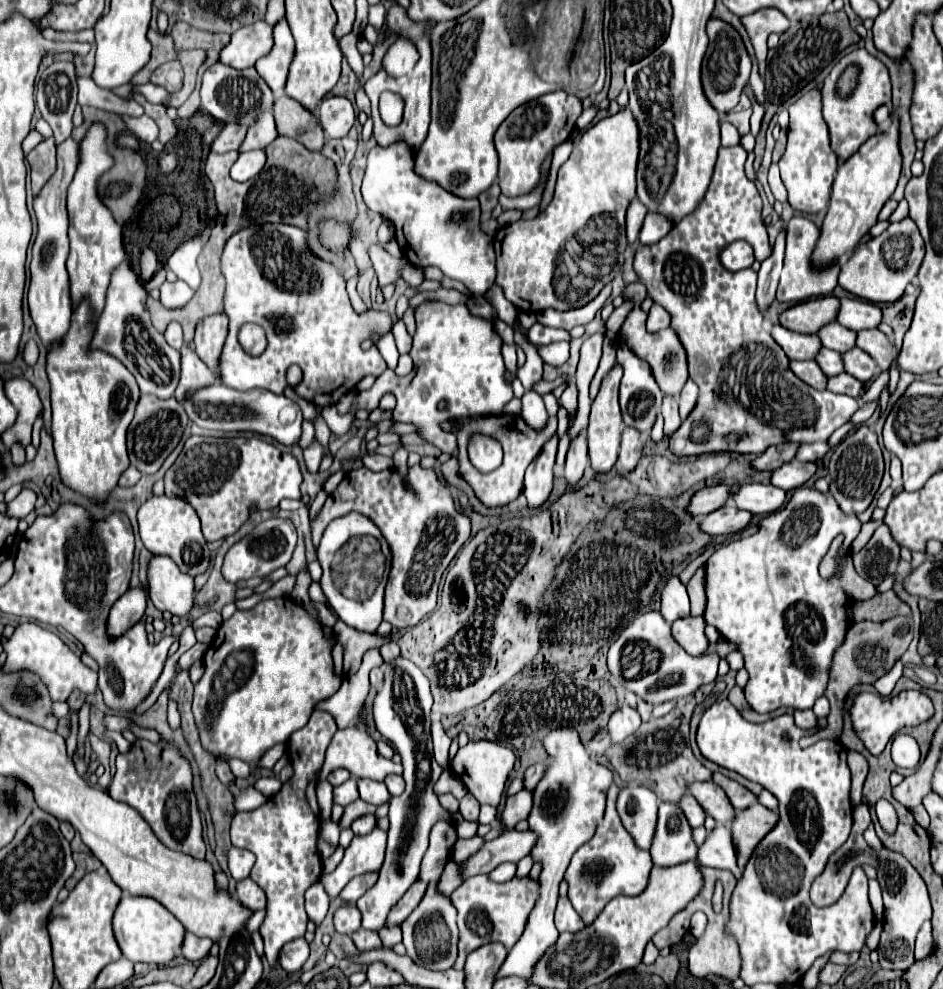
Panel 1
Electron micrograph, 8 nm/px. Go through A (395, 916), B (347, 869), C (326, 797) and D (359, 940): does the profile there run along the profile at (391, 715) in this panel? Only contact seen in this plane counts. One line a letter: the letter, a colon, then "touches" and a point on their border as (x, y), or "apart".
A: touches (397, 901)
B: touches (384, 852)
C: apart
D: touches (369, 929)

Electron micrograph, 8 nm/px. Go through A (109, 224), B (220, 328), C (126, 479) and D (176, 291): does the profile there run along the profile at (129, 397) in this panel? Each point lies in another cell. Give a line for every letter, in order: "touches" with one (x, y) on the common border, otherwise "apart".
A: touches (90, 305)
B: apart
C: touches (120, 475)
D: apart

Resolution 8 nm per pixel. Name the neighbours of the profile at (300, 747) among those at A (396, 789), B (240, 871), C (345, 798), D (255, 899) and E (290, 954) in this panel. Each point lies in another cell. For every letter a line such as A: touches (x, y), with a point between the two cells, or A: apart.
A: apart
B: touches (252, 853)
C: apart
D: touches (261, 888)
E: touches (284, 946)

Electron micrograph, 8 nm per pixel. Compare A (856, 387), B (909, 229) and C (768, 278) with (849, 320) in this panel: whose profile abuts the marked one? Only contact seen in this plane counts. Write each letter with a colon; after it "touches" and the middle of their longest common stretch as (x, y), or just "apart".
A: apart
B: touches (867, 300)
C: apart

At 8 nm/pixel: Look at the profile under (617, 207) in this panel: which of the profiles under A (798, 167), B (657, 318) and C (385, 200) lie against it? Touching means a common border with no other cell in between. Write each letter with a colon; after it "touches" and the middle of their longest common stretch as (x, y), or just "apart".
A: apart
B: apart
C: touches (495, 259)

